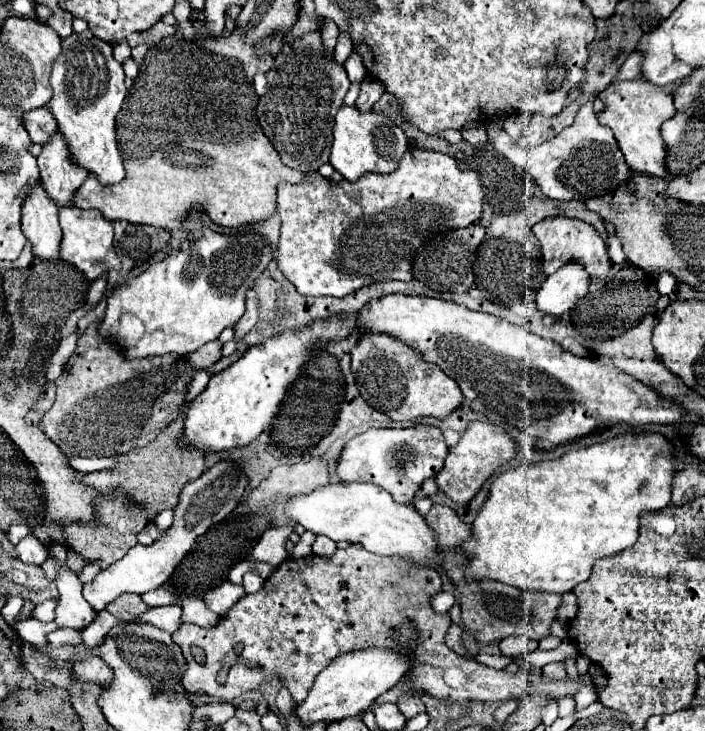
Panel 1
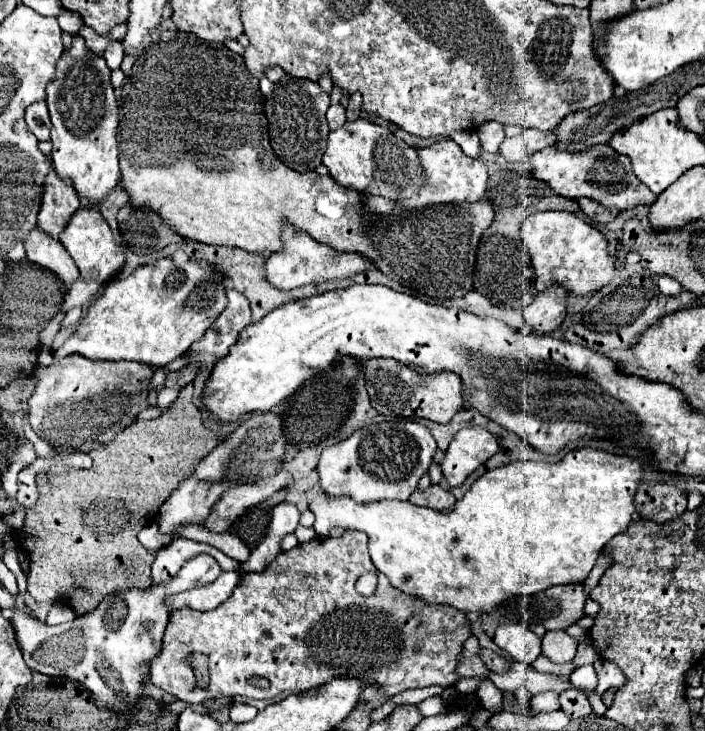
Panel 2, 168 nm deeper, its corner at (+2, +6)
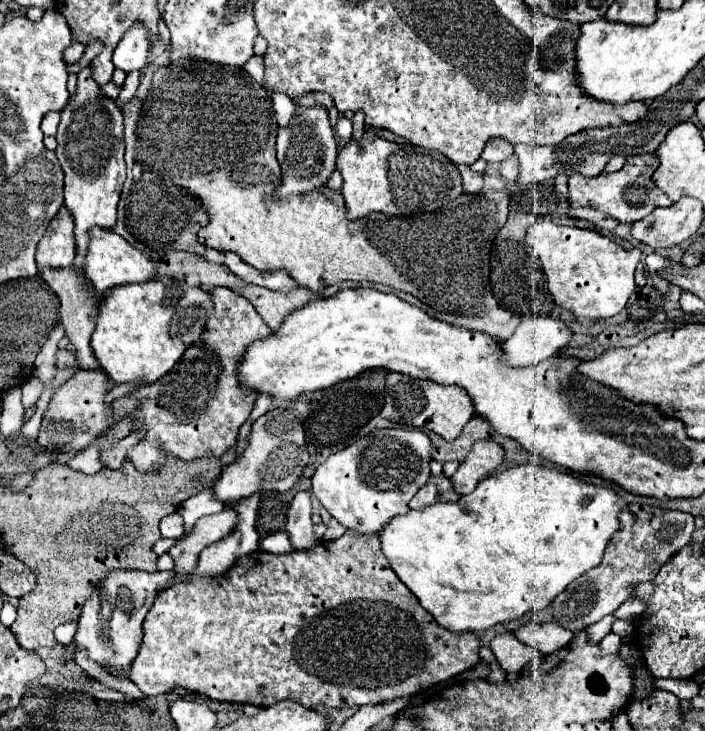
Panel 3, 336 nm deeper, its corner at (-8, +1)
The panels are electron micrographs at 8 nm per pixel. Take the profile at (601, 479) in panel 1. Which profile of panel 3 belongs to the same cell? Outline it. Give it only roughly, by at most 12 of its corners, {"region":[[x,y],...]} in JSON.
{"region":[[525,463],[395,517],[381,549],[449,631],[597,567],[613,489]]}

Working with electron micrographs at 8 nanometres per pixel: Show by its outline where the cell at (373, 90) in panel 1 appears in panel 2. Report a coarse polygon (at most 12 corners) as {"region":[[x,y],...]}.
{"region":[[355,92],[347,104],[347,120],[361,114],[361,94]]}

